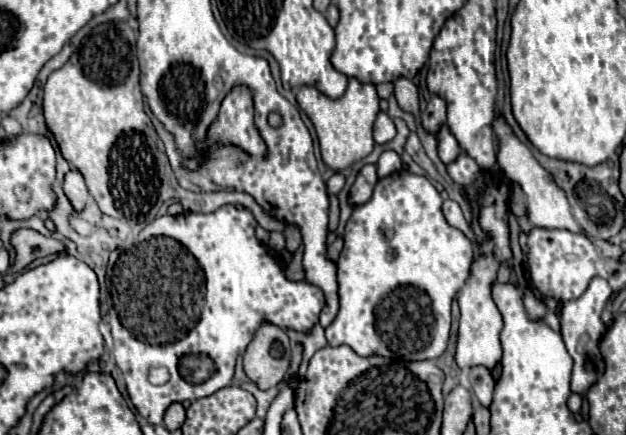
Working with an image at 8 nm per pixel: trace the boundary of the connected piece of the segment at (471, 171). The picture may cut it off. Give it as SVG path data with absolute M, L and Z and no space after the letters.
M461 154L453 164L447 166L449 176L457 182L457 184L473 184L475 178L479 176L481 168L477 166L477 162L473 162L473 158L469 158L467 154Z

